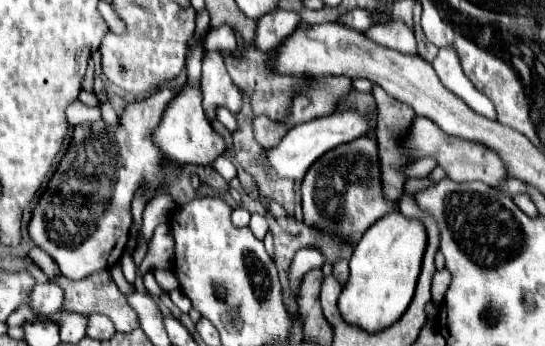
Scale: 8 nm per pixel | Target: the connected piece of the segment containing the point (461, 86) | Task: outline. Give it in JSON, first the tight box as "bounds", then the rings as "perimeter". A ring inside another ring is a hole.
{"bounds":[433,48,497,120],"perimeter":[[[441,48],[437,58],[433,60],[433,68],[441,78],[441,84],[447,86],[447,90],[451,90],[455,96],[459,96],[471,110],[489,120],[497,120],[495,106],[465,78],[455,48]]]}

